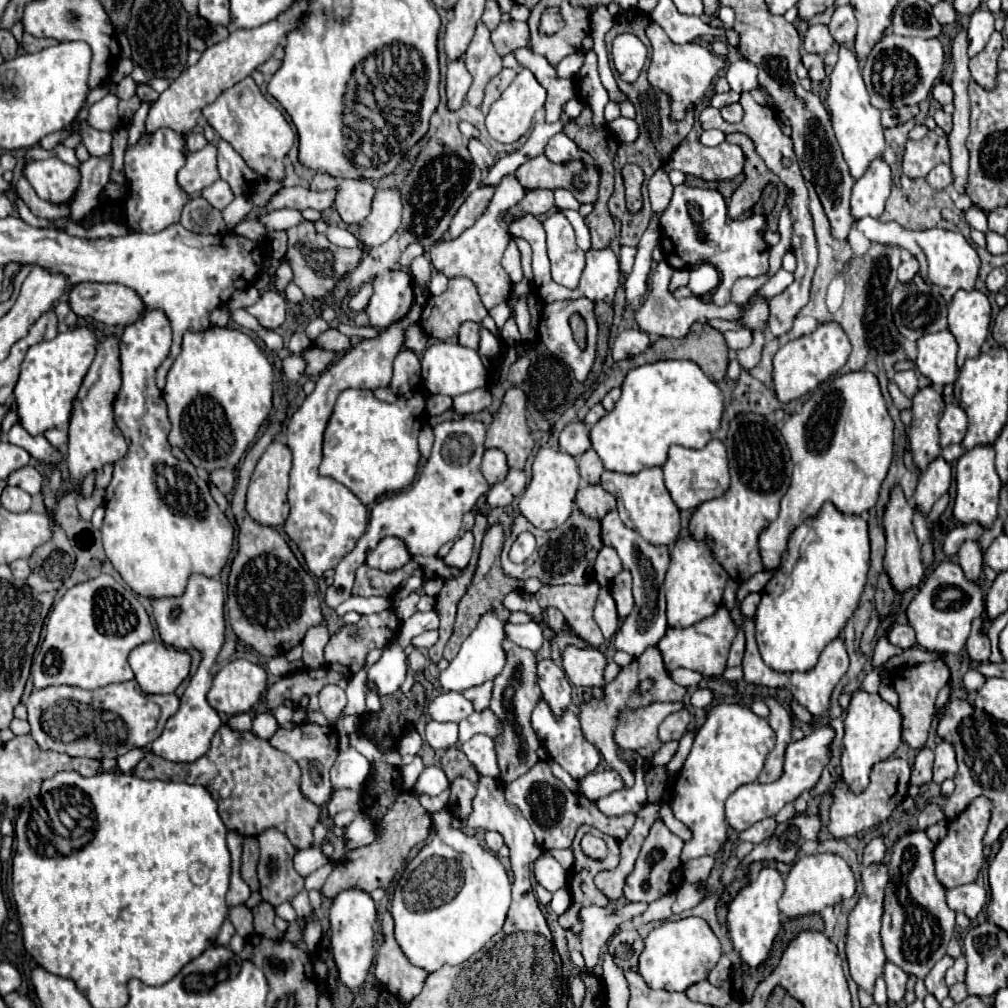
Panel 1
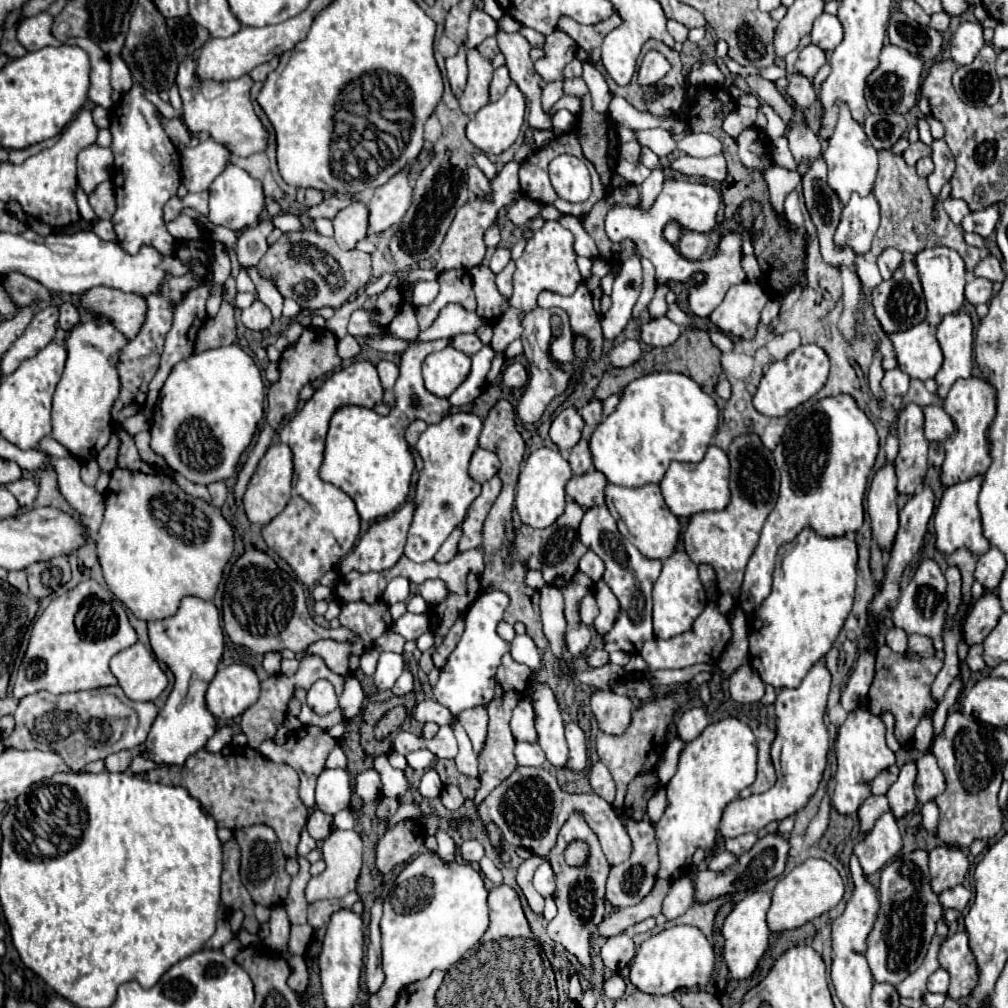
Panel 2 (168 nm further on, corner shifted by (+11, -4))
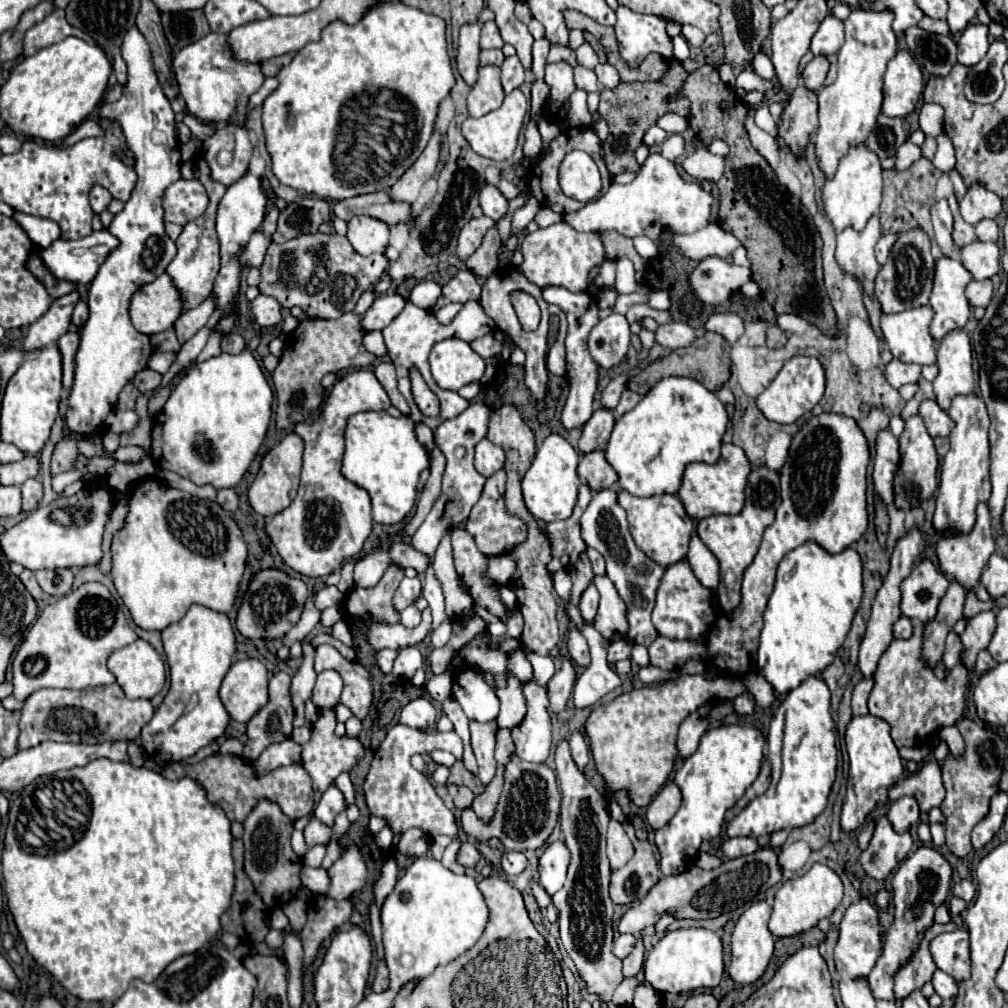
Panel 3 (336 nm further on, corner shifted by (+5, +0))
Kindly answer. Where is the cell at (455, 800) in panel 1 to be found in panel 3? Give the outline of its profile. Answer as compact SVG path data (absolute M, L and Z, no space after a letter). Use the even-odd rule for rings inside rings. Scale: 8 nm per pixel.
M449 785L449 795L453 797L453 801L459 809L467 809L473 803L473 797L475 797L471 793L471 789L465 787L465 785Z

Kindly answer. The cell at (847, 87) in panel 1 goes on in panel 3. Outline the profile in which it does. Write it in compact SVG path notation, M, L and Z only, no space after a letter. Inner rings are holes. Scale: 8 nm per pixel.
M867 143L851 147L847 155L839 161L839 167L833 179L827 179L823 185L823 211L831 225L837 231L843 231L847 225L855 229L863 229L871 215L879 213L881 193L883 193L883 177L881 177L881 159L869 151Z

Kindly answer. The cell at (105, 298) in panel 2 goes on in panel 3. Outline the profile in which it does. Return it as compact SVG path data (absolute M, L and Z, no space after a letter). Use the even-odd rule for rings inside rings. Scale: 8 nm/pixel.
M161 275L151 283L141 285L129 303L133 327L139 333L155 335L175 325L181 315L181 297L169 275Z

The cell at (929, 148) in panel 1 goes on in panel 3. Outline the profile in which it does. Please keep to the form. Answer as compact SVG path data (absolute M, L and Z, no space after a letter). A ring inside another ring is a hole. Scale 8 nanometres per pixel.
M905 141L899 149L897 149L897 163L895 169L907 169L911 163L915 163L921 157L921 147L913 145L911 141Z

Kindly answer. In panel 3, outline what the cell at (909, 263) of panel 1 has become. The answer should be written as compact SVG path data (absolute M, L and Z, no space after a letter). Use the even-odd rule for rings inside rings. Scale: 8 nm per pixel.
M883 235L881 239L879 239L879 243L877 243L877 247L875 247L875 255L877 255L877 261L879 261L879 265L885 265L887 263L887 259L889 259L889 251L891 251L891 247L893 247L893 243L897 241L897 235Z

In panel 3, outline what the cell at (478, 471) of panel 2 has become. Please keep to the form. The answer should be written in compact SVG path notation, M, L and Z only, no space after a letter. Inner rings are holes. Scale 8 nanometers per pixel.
M483 439L475 447L475 469L483 477L491 477L495 471L503 469L505 463L505 453L499 445L493 445L491 441Z

